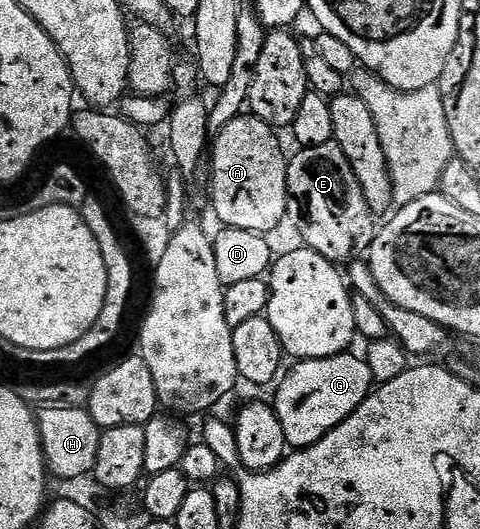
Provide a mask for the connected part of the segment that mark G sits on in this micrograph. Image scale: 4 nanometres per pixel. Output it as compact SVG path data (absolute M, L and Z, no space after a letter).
M349 355L297 360L294 368L280 377L277 397L272 397L271 403L290 449L309 448L319 442L323 434L335 430L373 391L375 381L367 362L360 355Z

